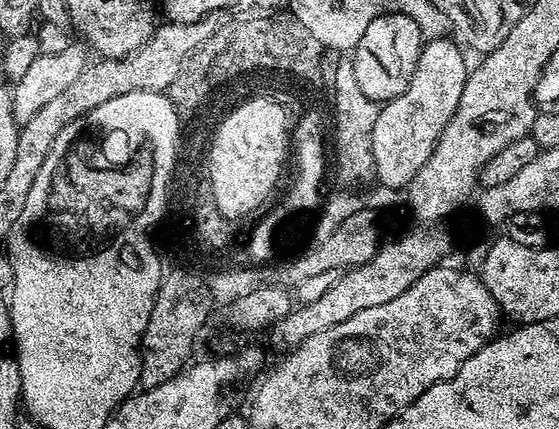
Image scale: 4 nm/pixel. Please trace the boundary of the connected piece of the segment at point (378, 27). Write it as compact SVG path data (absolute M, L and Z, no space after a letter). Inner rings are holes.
M385 12L374 18L350 53L358 84L364 94L377 102L398 98L398 94L410 86L410 78L414 78L414 66L418 66L420 51L425 43L426 36L420 31L418 22L404 12Z

